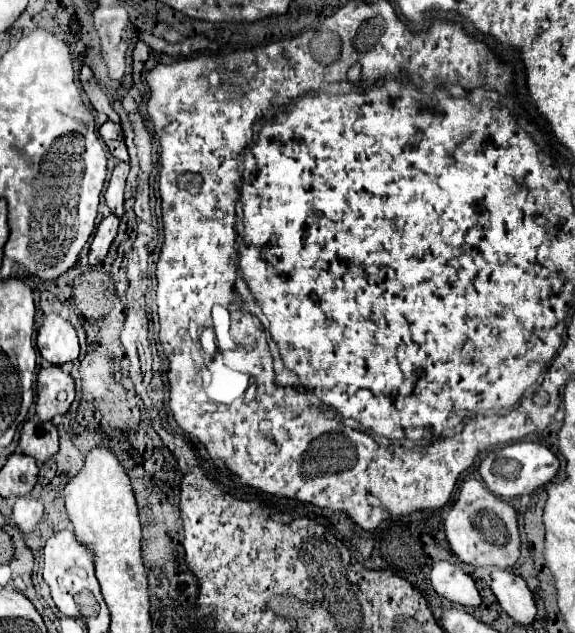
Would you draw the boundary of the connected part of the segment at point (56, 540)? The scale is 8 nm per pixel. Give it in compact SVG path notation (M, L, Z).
M63 529L47 539L45 549L43 549L43 559L45 559L43 561L43 579L51 589L51 597L53 597L55 605L67 617L81 617L81 611L73 599L75 593L79 593L83 589L89 589L95 593L99 587L97 577L95 577L95 561L93 561L91 549L85 543L79 543L73 529Z

